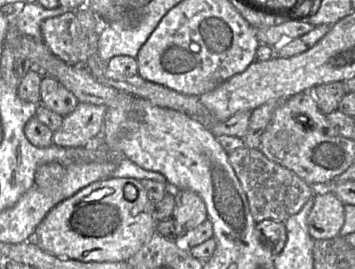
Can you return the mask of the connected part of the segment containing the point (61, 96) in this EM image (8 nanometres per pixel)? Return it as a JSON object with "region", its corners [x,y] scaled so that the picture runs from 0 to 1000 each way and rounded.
{"region":[[[121,283],[113,316],[113,383],[144,413],[183,435],[211,409],[223,379],[158,294]]]}

